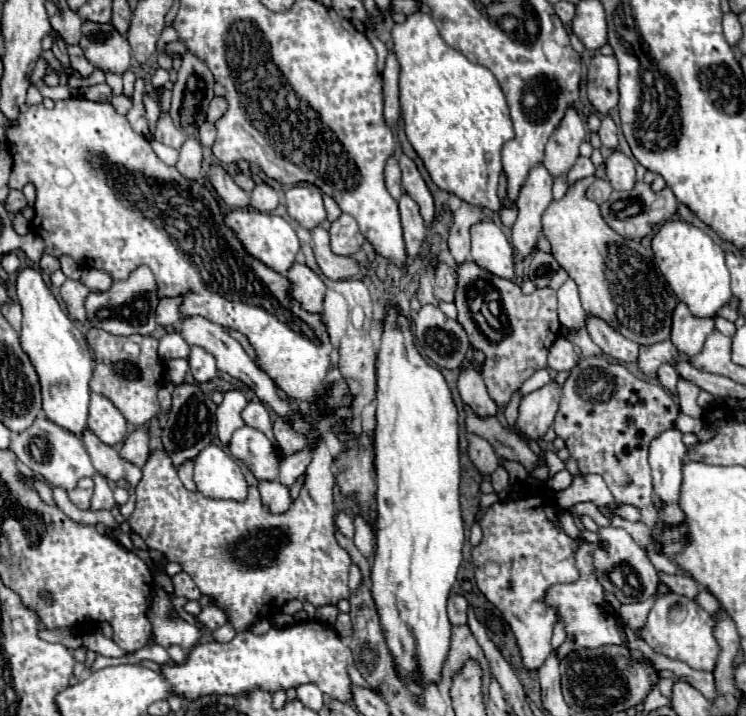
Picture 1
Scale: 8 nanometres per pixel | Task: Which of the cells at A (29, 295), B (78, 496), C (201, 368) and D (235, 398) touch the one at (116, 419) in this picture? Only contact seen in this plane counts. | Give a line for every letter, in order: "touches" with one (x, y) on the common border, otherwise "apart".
A: touches (88, 409)
B: apart
C: apart
D: apart

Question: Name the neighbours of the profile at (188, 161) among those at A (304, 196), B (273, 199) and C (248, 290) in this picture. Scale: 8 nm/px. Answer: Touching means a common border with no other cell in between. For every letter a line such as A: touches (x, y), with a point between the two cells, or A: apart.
A: apart
B: apart
C: touches (184, 176)

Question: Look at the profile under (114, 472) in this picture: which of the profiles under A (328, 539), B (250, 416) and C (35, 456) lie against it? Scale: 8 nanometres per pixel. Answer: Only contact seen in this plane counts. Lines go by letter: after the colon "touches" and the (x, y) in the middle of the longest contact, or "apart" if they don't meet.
A: touches (140, 478)
B: apart
C: touches (87, 453)

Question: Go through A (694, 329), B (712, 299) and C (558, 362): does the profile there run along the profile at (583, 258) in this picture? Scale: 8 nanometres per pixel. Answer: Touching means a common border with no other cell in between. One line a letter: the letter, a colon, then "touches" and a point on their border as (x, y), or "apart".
A: touches (671, 320)
B: touches (663, 276)
C: apart

